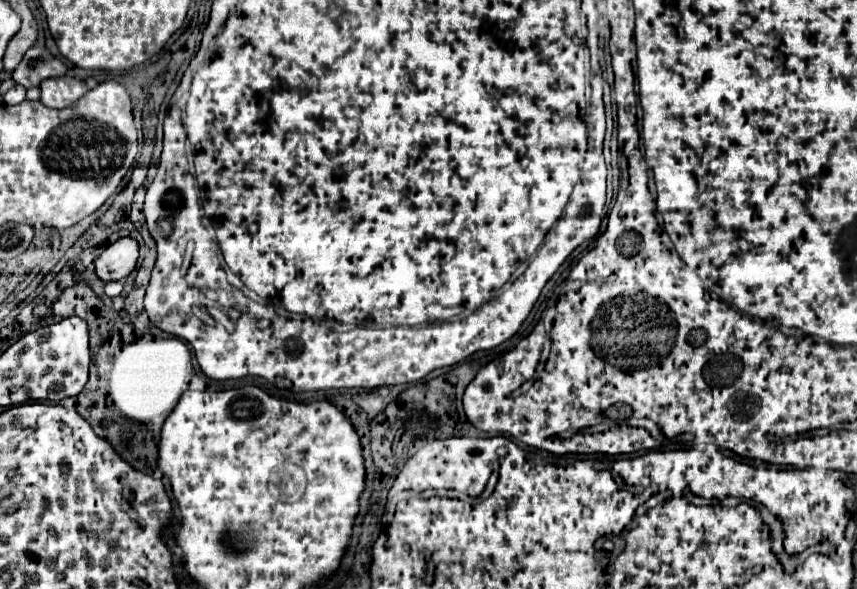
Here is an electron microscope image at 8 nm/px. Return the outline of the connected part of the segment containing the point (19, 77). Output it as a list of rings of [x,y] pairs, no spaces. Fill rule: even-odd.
[[[33,46],[25,52],[23,60],[15,68],[13,80],[23,88],[33,88],[33,86],[39,86],[41,80],[63,76],[65,72],[67,72],[67,66],[59,58],[55,58],[45,46]]]

